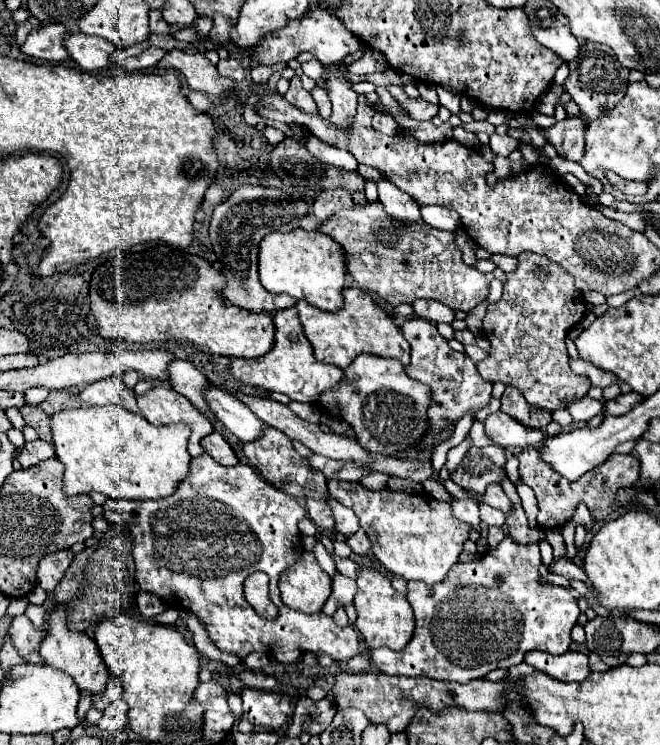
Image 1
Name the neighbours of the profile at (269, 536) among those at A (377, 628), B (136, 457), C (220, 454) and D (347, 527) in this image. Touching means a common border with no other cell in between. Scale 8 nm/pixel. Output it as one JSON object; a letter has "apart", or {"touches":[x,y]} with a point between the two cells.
{"A":{"touches":[358,634]},"B":{"touches":[155,498]},"C":{"touches":[219,462]},"D":"apart"}

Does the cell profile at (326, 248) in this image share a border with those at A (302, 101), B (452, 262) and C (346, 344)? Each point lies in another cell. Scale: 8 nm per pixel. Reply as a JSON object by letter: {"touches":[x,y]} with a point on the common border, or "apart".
{"A":"apart","B":{"touches":[339,244]},"C":{"touches":[320,308]}}

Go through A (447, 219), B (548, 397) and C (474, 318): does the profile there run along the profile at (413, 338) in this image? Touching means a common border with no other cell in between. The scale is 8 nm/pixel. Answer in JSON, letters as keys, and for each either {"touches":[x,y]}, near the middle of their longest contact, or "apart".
{"A":"apart","B":{"touches":[482,376]},"C":"apart"}

